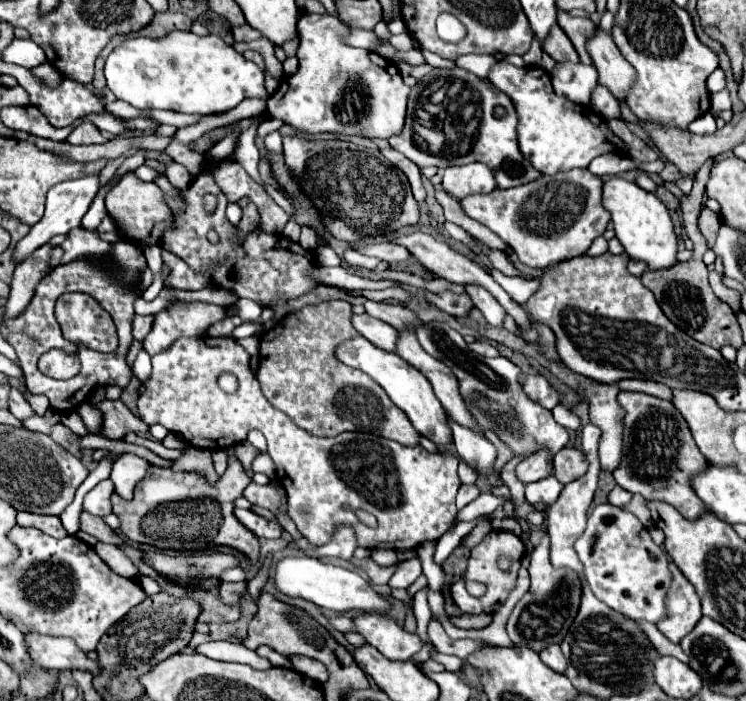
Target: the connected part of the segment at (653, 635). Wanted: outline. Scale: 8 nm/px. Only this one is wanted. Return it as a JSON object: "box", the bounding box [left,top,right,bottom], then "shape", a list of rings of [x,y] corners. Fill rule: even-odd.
{"box":[638,621,688,663],"shape":[[[638,621],[638,625],[640,625],[640,629],[648,635],[648,639],[652,641],[652,645],[660,651],[660,655],[672,655],[672,657],[676,657],[676,659],[680,659],[680,661],[688,663],[688,655],[686,655],[686,653],[682,653],[680,645],[676,645],[676,643],[668,641],[668,639],[658,631],[658,627],[656,627],[656,625],[646,623],[646,621]]]}

